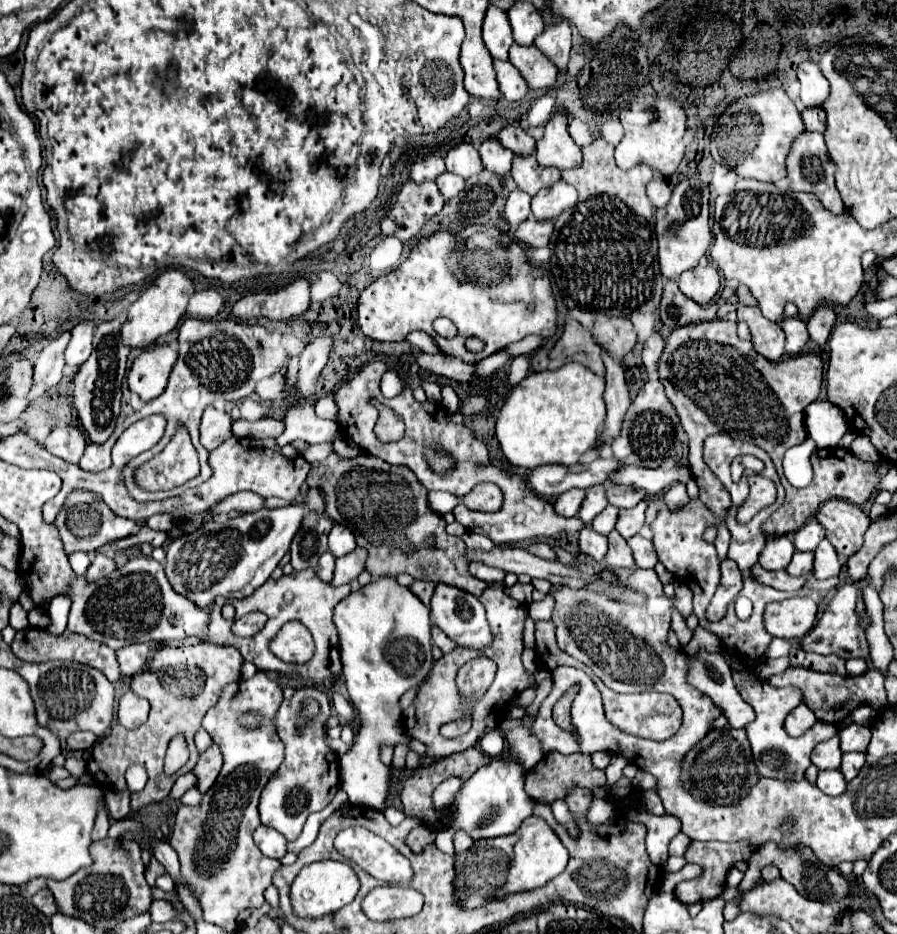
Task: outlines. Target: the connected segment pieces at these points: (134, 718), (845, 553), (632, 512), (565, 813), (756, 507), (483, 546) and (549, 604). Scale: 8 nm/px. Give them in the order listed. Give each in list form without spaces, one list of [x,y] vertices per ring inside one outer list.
[[[131,690],[119,698],[117,718],[119,718],[119,724],[123,724],[125,728],[137,728],[145,724],[147,714],[149,714],[149,702],[145,698],[139,698]]]
[[[837,498],[827,500],[819,508],[817,520],[827,530],[827,540],[843,558],[853,556],[863,546],[863,534],[871,524],[869,516],[857,504]]]
[[[639,502],[635,508],[619,510],[619,520],[617,520],[615,530],[623,538],[635,536],[643,528],[643,524],[645,524],[645,508],[647,508],[647,504],[645,502]]]
[[[555,800],[555,802],[551,804],[551,808],[553,808],[553,814],[555,814],[555,818],[557,818],[557,820],[559,820],[563,826],[567,826],[567,828],[569,828],[569,834],[571,834],[571,836],[577,836],[575,822],[573,822],[573,818],[571,818],[569,810],[567,810],[567,804],[565,804],[565,800]]]
[[[755,474],[749,476],[749,498],[737,508],[737,522],[739,524],[747,524],[759,510],[771,506],[777,498],[777,488],[771,480]]]
[[[466,532],[461,538],[468,549],[490,550],[494,546],[489,538],[473,532]]]
[[[547,596],[543,602],[531,602],[529,604],[529,616],[533,622],[543,622],[543,620],[549,620],[551,618],[551,612],[553,612],[553,598]]]

